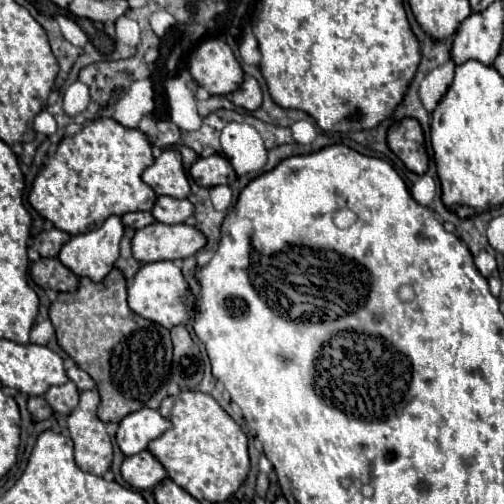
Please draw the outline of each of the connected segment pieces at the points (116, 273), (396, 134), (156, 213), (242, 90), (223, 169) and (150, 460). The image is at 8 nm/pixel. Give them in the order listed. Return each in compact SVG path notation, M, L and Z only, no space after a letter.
M113 269L101 283L95 283L89 277L81 277L79 289L75 293L57 295L57 301L53 301L49 309L49 319L55 327L61 349L69 357L73 357L73 361L95 379L97 389L101 393L101 407L97 415L103 423L109 421L119 423L125 415L139 411L143 407L159 409L161 401L167 397L167 381L171 373L171 353L173 353L171 337L165 327L129 309L125 277L119 269Z
M403 119L393 125L387 133L387 143L391 151L417 175L423 175L429 167L429 157L425 151L423 129L417 119Z
M157 197L153 207L153 217L161 223L185 223L187 217L193 215L193 203L189 199L175 199L175 197Z
M245 77L243 85L231 93L229 97L237 107L243 107L247 111L255 111L257 107L261 107L263 95L261 95L261 87L253 77Z
M211 155L199 157L191 167L191 177L201 187L215 187L215 185L231 185L237 175L233 165L225 155Z
M141 451L137 455L125 457L121 475L135 489L153 489L161 479L167 477L167 471L149 451Z

